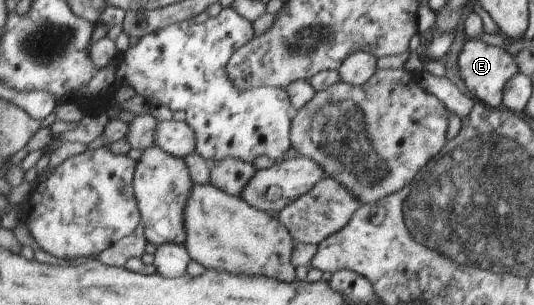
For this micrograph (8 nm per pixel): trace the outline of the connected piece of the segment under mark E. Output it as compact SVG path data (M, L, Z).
M479 39L466 40L458 54L457 65L460 78L463 80L467 91L475 99L479 99L481 103L488 103L491 107L497 107L501 104L503 89L507 85L508 79L517 73L514 59L506 50L488 45Z

